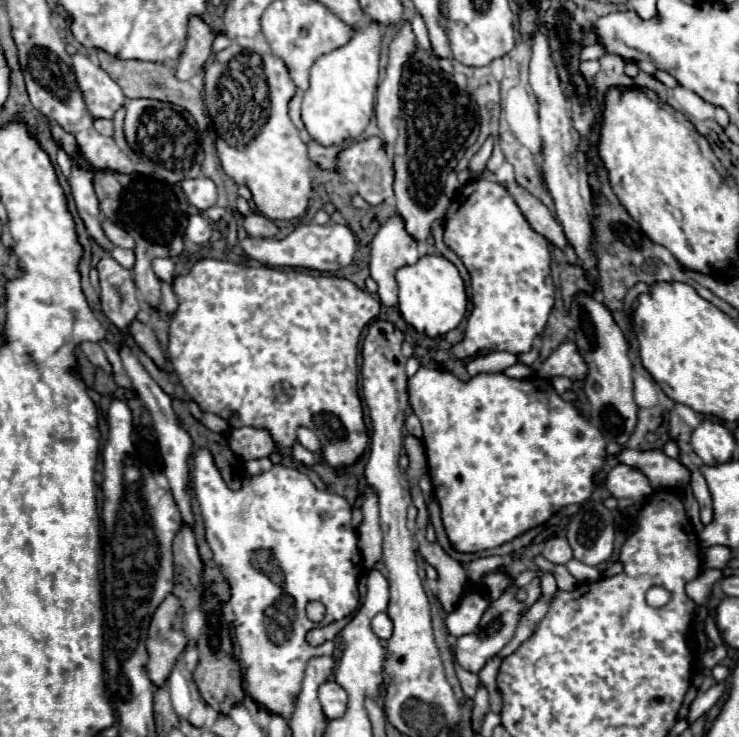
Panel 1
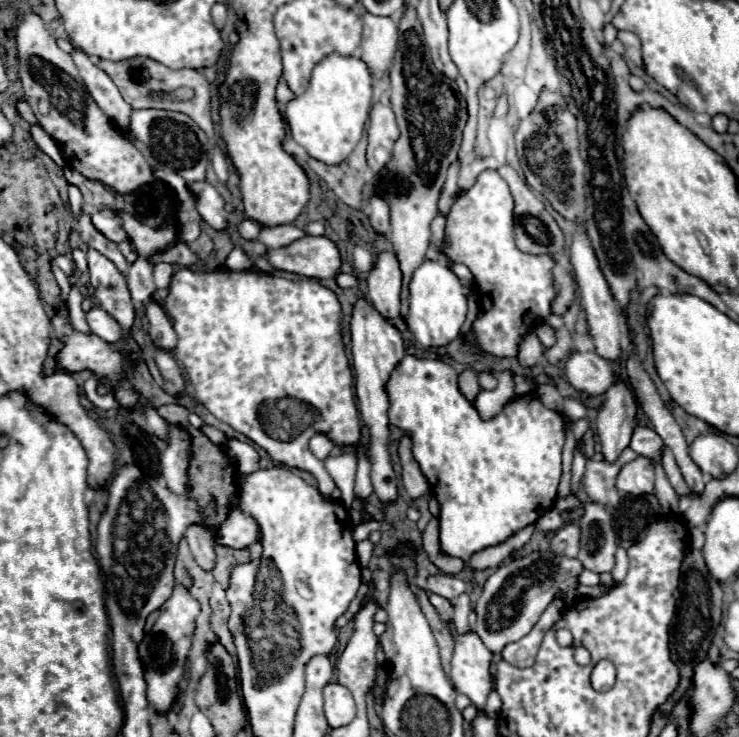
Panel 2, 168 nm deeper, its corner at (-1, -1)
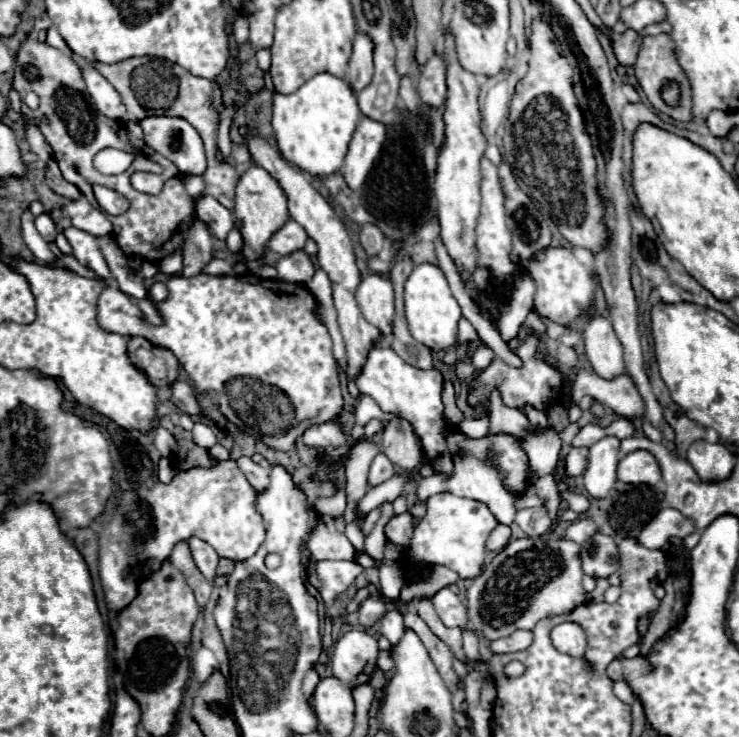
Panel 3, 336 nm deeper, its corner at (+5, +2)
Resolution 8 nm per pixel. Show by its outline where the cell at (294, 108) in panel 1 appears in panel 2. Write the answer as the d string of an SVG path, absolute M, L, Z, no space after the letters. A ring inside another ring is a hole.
M279 78L279 82L277 82L277 104L283 104L283 108L285 108L287 100L291 100L291 98L295 98L295 94L287 88L285 80Z

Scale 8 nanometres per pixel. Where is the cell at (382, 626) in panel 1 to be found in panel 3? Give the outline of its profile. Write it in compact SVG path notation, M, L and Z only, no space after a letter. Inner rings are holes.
M399 609L387 611L387 613L381 617L379 623L381 623L381 631L383 631L383 635L385 635L391 643L397 643L397 641L401 639L405 625L403 625L403 615L401 615Z

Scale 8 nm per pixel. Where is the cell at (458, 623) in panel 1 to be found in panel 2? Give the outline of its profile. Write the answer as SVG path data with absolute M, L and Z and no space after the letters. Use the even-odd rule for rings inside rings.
M475 632L457 638L451 660L451 682L471 700L471 704L477 708L477 714L485 710L487 696L493 690L489 676L491 658L493 654L485 648Z

